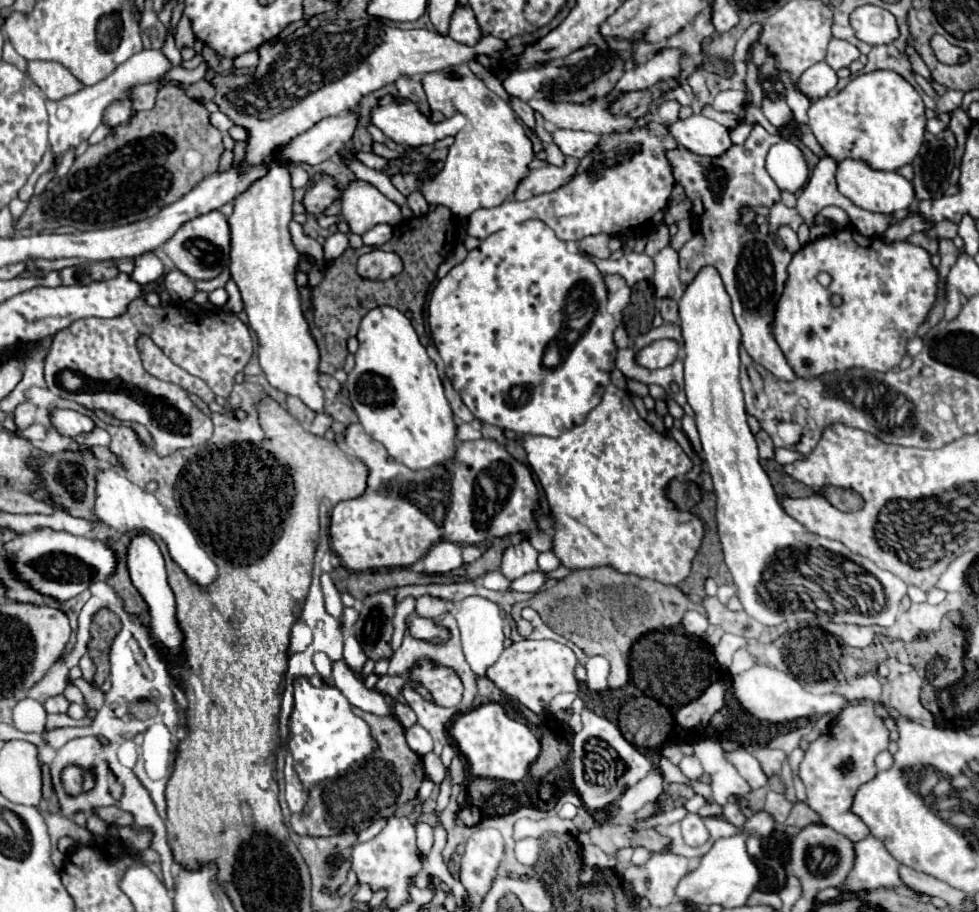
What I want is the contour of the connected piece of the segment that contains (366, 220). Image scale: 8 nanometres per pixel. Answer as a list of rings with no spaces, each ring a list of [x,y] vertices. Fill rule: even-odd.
[[[354,179],[342,191],[342,215],[350,225],[352,233],[366,233],[378,223],[396,225],[402,221],[400,207],[386,199],[368,181]]]

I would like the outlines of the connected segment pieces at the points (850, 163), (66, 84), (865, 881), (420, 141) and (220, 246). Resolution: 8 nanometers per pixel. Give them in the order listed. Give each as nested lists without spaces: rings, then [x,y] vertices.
[[[842,159],[836,163],[838,191],[862,209],[876,213],[896,213],[898,209],[910,209],[914,205],[914,187],[896,171],[878,171],[860,159]]]
[[[30,61],[28,75],[34,79],[34,83],[42,89],[42,93],[48,99],[62,99],[84,89],[84,83],[78,81],[62,63]]]
[[[874,835],[858,841],[856,845],[856,865],[844,885],[848,891],[872,891],[878,887],[898,887],[904,885],[898,879],[898,861],[886,851],[884,843]]]
[[[384,97],[384,99],[380,99],[376,111],[372,113],[372,123],[376,127],[380,127],[388,137],[392,137],[400,145],[422,147],[422,145],[432,145],[434,141],[444,139],[448,135],[456,135],[464,127],[466,119],[464,119],[464,115],[454,115],[452,119],[444,119],[442,123],[432,123],[414,107],[414,103],[394,99],[394,97]]]
[[[210,211],[206,215],[200,215],[188,223],[184,223],[166,243],[164,253],[170,257],[170,261],[176,265],[178,271],[182,271],[186,277],[194,281],[208,281],[218,277],[228,267],[228,255],[230,255],[230,227],[226,217],[220,211]]]

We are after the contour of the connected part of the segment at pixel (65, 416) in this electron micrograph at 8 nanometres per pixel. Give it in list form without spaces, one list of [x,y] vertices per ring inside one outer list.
[[[56,409],[50,417],[54,429],[66,437],[72,437],[72,435],[78,435],[82,431],[92,431],[94,429],[94,423],[90,417],[84,417],[76,411],[68,411],[68,409]]]

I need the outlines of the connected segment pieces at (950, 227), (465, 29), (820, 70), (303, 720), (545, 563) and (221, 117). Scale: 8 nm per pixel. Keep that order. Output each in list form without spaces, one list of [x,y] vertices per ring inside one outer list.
[[[944,219],[944,221],[940,221],[938,225],[934,225],[930,231],[926,231],[930,237],[944,237],[944,239],[954,239],[956,237],[956,233],[958,233],[958,223],[954,223],[954,221],[948,221],[948,219]]]
[[[456,7],[450,21],[450,37],[462,45],[476,45],[480,39],[480,27],[470,7]]]
[[[820,61],[814,63],[812,67],[808,67],[798,79],[796,79],[796,89],[810,97],[810,99],[818,99],[828,95],[838,83],[836,71],[832,71],[832,67],[828,67],[828,63]]]
[[[302,677],[294,681],[294,711],[292,711],[292,719],[290,719],[288,751],[294,757],[294,769],[306,791],[308,791],[308,787],[316,785],[318,781],[336,777],[340,771],[346,771],[354,761],[368,757],[374,749],[376,749],[376,741],[372,739],[368,725],[352,713],[350,701],[336,687],[332,687],[328,683],[314,685],[312,681],[302,679]]]
[[[540,553],[538,565],[540,565],[540,571],[554,571],[556,567],[560,567],[560,559],[554,553]]]
[[[214,111],[214,113],[210,113],[210,123],[218,129],[218,131],[228,131],[234,123],[224,115],[224,113],[220,113],[220,111]]]

